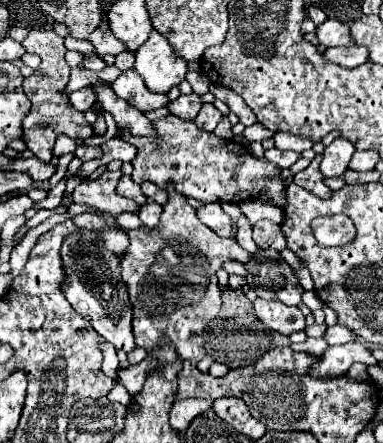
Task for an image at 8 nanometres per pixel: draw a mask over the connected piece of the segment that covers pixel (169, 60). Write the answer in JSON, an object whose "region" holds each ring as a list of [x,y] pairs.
{"region":[[[154,29],[149,40],[137,48],[133,68],[145,86],[157,94],[167,94],[187,74],[187,62],[179,58],[171,44]]]}

